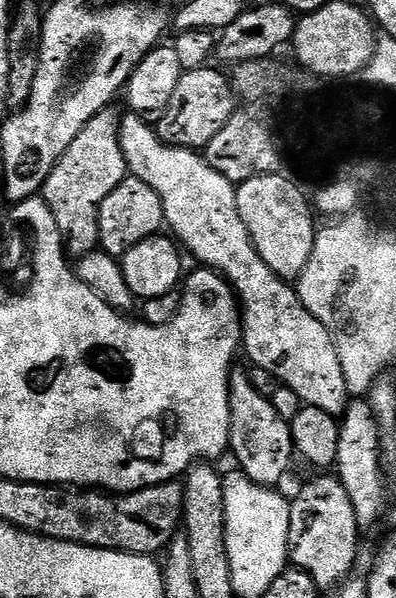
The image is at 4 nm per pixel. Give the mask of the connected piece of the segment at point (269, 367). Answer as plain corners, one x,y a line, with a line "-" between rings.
127,112
125,116
118,126
118,142
124,151
129,176
148,183
148,187
152,187
152,191
160,195
160,203
166,216
165,224
171,229
169,232
176,238
177,244
187,254
190,252
198,260
199,266
213,269
234,288
242,310
240,345
244,353
250,356
249,364
253,367
264,367
264,371
272,371
279,386
291,388
299,396
302,405
320,407
320,411
328,411
328,415
341,418
346,412
348,394
344,367
340,367
340,355
336,355
336,343
332,343
332,335
328,335
324,323
320,323
320,319
316,319
316,315
312,315
308,307
304,307
297,288
276,275
276,271
272,271
272,267
268,267
268,263
260,259
252,243
252,235
248,227
244,227
244,219
240,219
235,182
224,179
224,175
211,167
201,152
164,143
158,138
157,128
153,124
131,112

